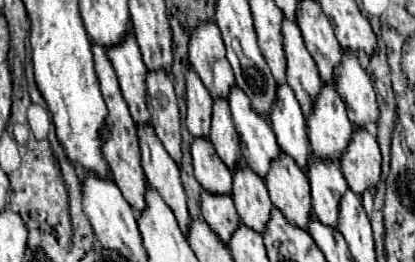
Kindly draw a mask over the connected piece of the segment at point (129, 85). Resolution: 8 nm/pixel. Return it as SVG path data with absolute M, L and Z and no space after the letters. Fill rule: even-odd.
M133 30L127 32L125 40L121 44L109 46L107 56L117 72L119 86L123 92L123 98L129 106L129 112L135 122L151 122L147 102L145 102L145 74L147 66L141 58L139 44L135 40Z

